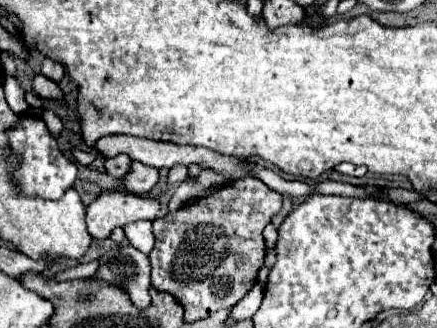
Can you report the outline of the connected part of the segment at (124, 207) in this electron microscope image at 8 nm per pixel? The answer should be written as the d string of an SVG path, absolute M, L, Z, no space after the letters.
M102 191L86 207L86 223L92 239L110 237L114 227L124 227L136 221L154 221L160 213L160 203L152 197L138 197L120 191Z

